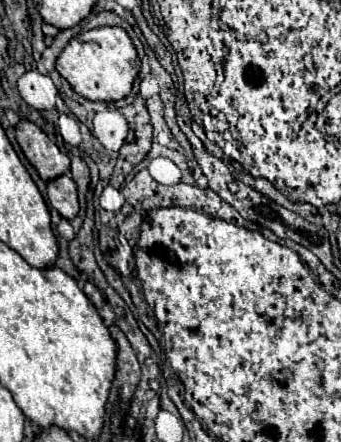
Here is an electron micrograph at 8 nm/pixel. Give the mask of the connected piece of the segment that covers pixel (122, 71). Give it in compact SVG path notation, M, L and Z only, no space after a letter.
M103 26L81 32L75 38L71 38L59 54L55 68L83 98L117 102L125 98L133 88L133 80L139 74L139 58L131 38L123 28Z

